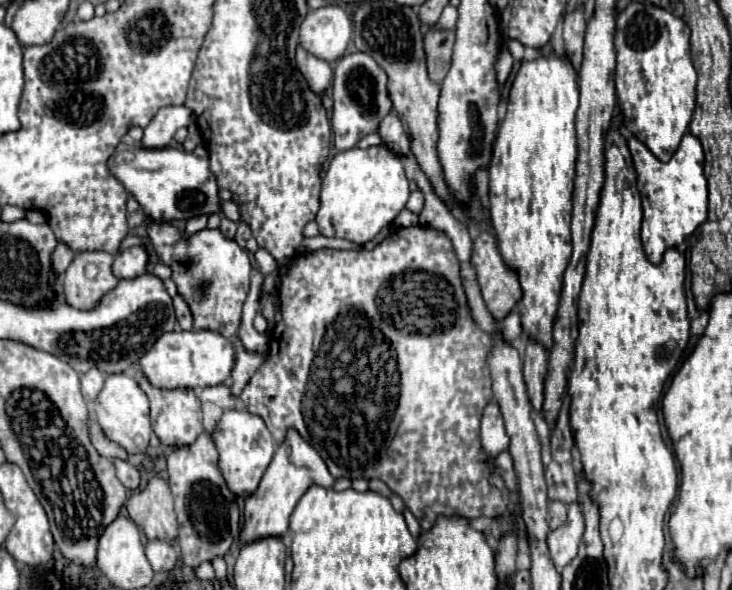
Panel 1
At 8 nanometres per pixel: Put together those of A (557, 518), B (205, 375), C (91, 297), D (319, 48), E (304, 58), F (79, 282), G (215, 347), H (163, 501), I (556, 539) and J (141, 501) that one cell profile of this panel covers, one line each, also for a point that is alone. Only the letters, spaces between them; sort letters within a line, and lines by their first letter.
A
B G
C F
D
E
H J
I

